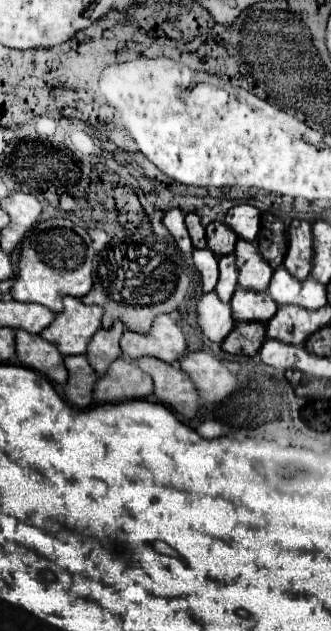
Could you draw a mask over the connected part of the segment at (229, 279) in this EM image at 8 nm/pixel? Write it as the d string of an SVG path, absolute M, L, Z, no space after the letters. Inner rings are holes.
M224 255L224 257L220 257L220 279L218 279L218 285L214 291L224 303L230 303L236 287L238 287L236 259L232 255Z

